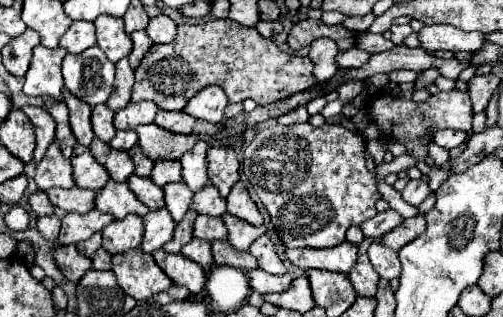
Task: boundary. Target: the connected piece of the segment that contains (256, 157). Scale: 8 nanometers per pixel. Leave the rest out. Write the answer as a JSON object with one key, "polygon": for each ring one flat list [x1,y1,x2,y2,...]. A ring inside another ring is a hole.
{"polygon":[[274,124,260,130,244,150,242,172,254,188,256,196,270,214,270,222,276,228,284,248,332,248,344,242,344,234,350,226,358,226,364,220,376,216,376,176,384,178,390,172,400,172,416,166,416,160,408,154,396,156,390,164,376,166,376,174,366,168,364,138,360,132,350,132,344,126,312,126,312,124]]}

